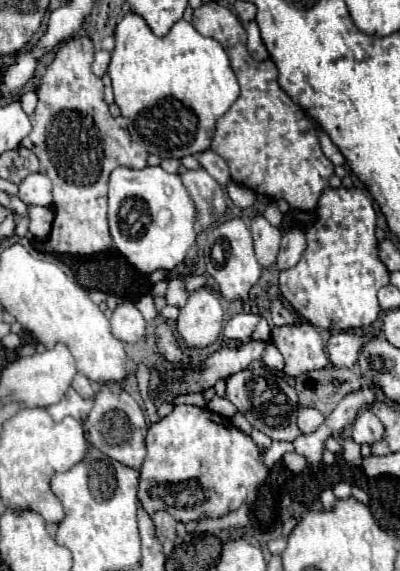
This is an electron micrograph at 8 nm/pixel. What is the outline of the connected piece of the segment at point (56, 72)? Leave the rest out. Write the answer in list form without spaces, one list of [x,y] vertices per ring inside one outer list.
[[[74,36],[60,44],[56,58],[46,68],[38,86],[38,106],[32,114],[32,132],[22,140],[22,148],[32,150],[40,160],[40,172],[52,180],[56,218],[48,240],[34,240],[34,248],[48,254],[90,256],[112,248],[106,220],[108,176],[118,164],[144,168],[148,152],[130,146],[126,118],[114,118],[104,102],[104,84],[92,74],[94,46],[88,36]]]

